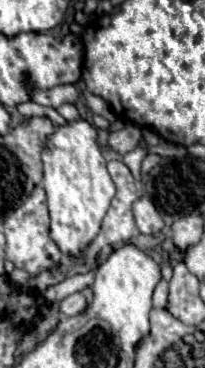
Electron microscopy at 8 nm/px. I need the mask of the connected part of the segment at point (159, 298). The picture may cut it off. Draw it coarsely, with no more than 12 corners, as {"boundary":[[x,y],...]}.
{"boundary":[[168,283],[154,291],[154,307],[168,309]]}

